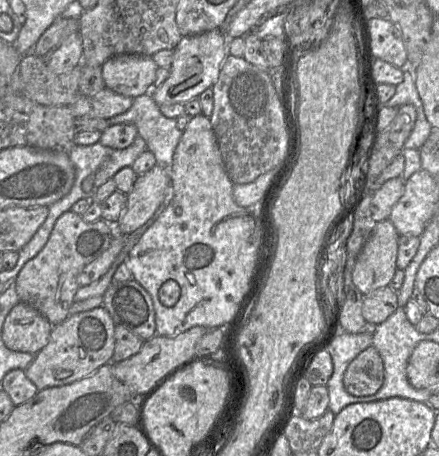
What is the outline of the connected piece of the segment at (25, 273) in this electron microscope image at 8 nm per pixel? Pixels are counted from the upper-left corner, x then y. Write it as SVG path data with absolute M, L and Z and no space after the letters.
M73 211L63 213L56 221L49 239L42 250L20 270L16 279L16 292L21 302L37 309L52 325L69 316L74 296L79 289L78 275L86 265L108 249L115 237L115 223L103 219L85 222Z

